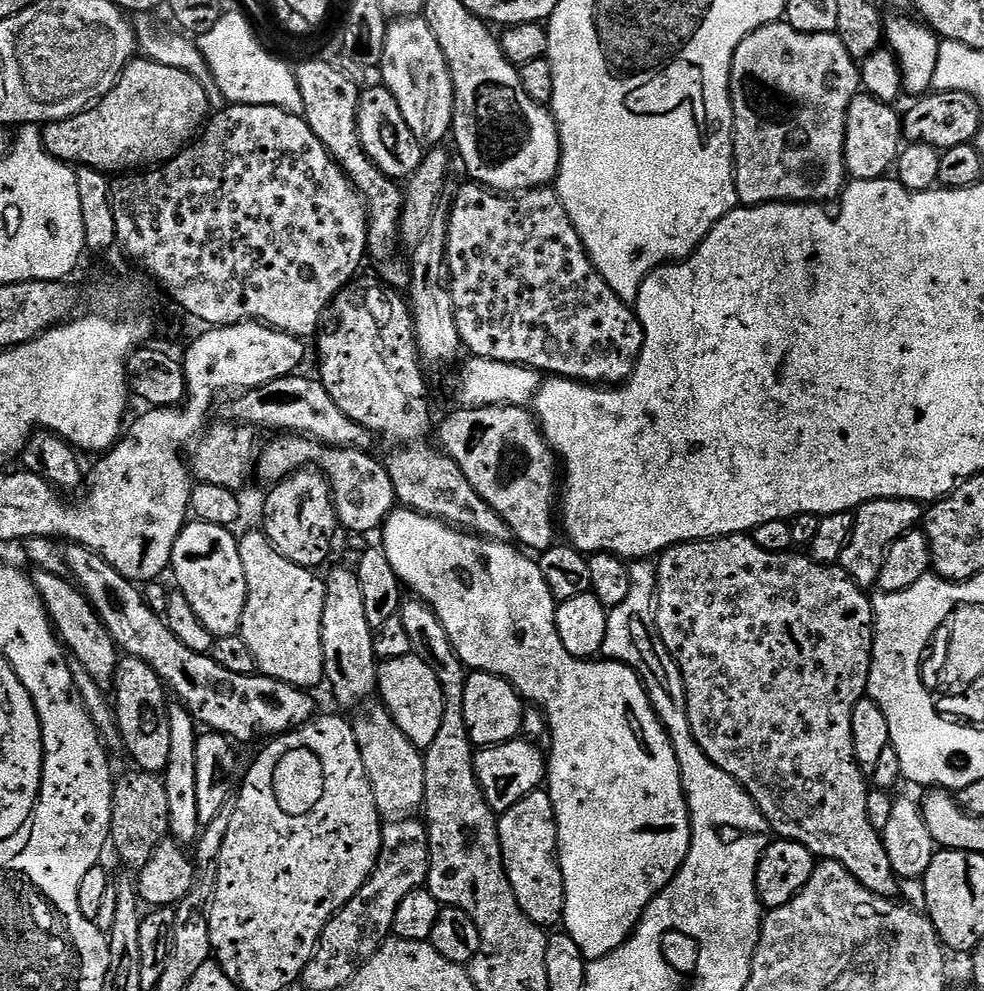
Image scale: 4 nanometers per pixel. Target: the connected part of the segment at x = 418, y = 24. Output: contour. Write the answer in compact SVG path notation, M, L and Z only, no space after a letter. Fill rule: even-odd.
M423 15L396 18L388 25L386 50L378 69L383 87L398 98L398 106L406 118L406 126L414 130L414 138L425 146L440 146L449 139L454 114L454 86L452 69L434 38L434 30Z

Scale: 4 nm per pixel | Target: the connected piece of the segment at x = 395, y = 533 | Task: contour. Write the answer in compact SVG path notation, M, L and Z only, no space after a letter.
M403 506L393 510L385 520L382 535L384 535L382 547L386 558L390 558L390 566L394 566L394 574L398 574L401 585L407 591L408 588L412 591L409 593L415 594L432 607L465 669L473 672L489 672L502 677L503 680L509 680L529 705L546 710L548 736L550 741L552 740L552 753L549 751L546 756L546 791L548 797L552 799L556 815L560 869L564 879L562 928L570 938L574 938L578 950L582 950L585 961L591 962L618 950L618 946L625 944L628 937L632 935L632 931L636 929L636 924L642 918L646 906L676 877L682 862L686 862L686 854L690 850L692 841L692 815L688 813L688 800L684 796L682 778L678 770L678 758L674 754L674 746L666 730L660 725L656 711L648 701L648 692L644 689L643 680L633 668L627 668L625 664L620 664L617 660L607 658L580 660L569 654L566 646L562 646L562 638L558 638L557 601L552 599L550 586L546 586L546 578L542 578L540 565L527 551L521 550L515 543L485 540L483 536L474 536L467 530L454 528L451 524L434 519L433 516L424 516L412 508Z

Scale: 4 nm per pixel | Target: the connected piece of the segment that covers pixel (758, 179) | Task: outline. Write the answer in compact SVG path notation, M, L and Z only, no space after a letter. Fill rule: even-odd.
M787 22L767 24L754 30L738 46L732 63L732 158L736 173L736 193L740 204L755 206L757 204L783 204L785 202L825 202L839 201L846 187L844 171L844 135L846 134L846 112L850 110L850 102L861 91L860 69L857 61L842 46L840 37L826 34L806 34L790 27Z

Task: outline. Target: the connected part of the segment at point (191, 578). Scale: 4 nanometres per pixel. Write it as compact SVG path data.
M193 519L185 523L178 542L174 542L170 572L176 575L175 587L186 594L186 602L190 602L202 626L206 626L214 638L237 635L246 610L246 570L242 570L240 541L232 534L222 526Z

